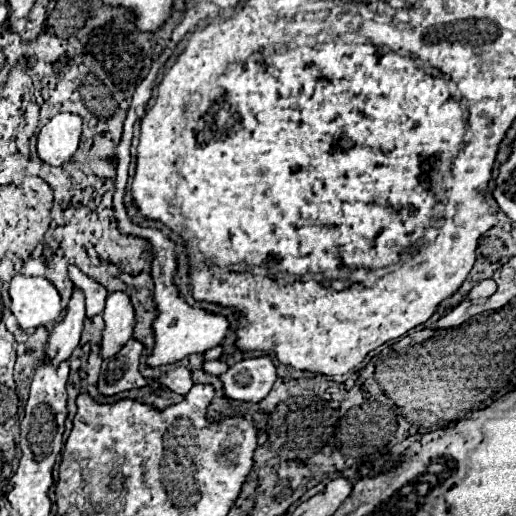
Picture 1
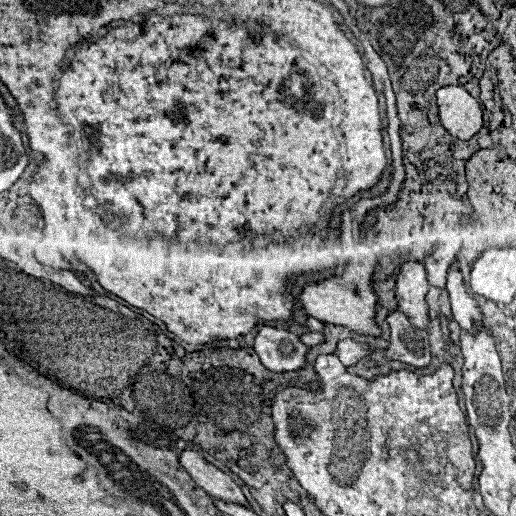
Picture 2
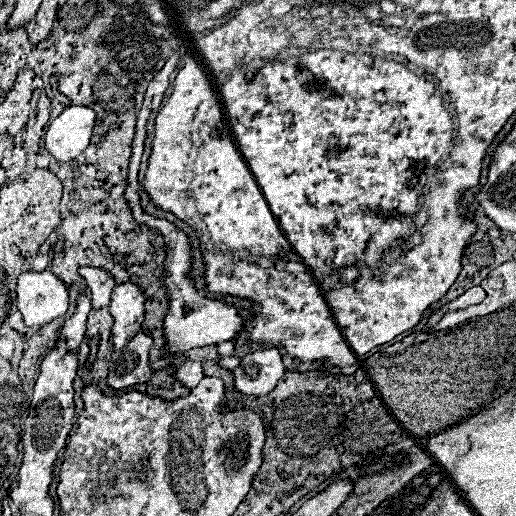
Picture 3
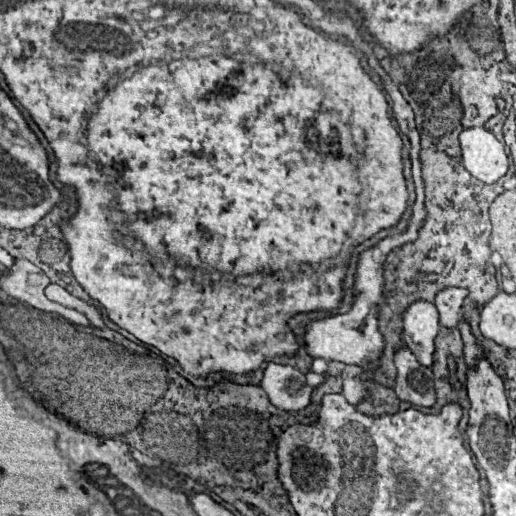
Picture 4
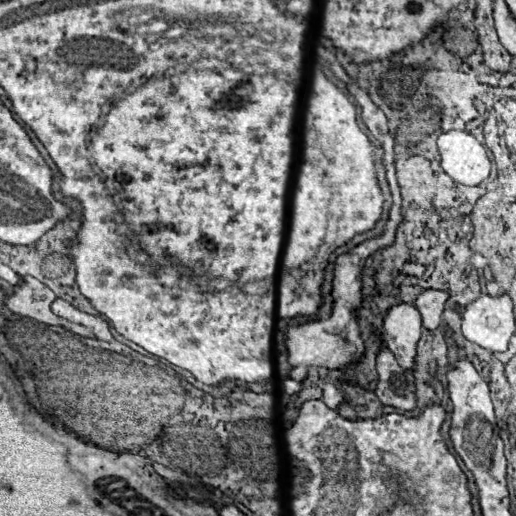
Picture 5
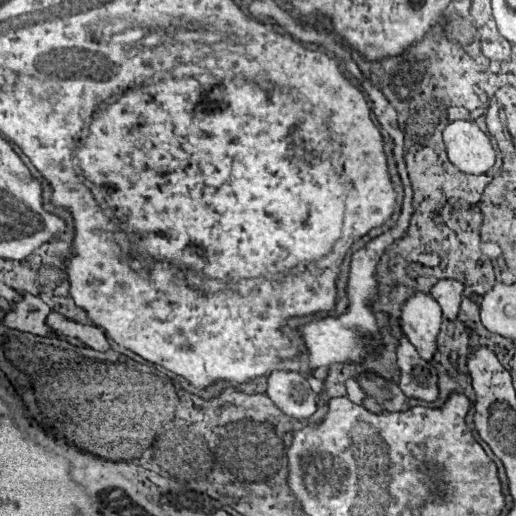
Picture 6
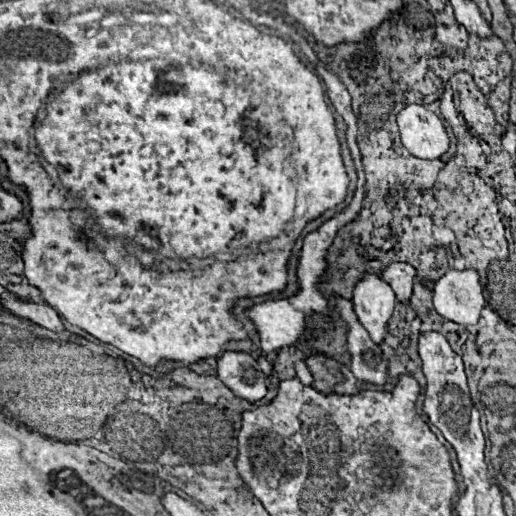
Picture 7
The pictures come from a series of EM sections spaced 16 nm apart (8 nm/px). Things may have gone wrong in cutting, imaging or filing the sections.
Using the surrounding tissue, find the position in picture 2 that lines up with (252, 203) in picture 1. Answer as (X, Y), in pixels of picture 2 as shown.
(266, 174)

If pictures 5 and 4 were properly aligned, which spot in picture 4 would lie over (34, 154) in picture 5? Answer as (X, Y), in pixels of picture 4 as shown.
(33, 138)

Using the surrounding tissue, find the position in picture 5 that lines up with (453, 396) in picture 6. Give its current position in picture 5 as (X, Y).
(428, 405)

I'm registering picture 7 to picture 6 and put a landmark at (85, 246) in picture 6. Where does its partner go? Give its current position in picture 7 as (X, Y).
(39, 226)

